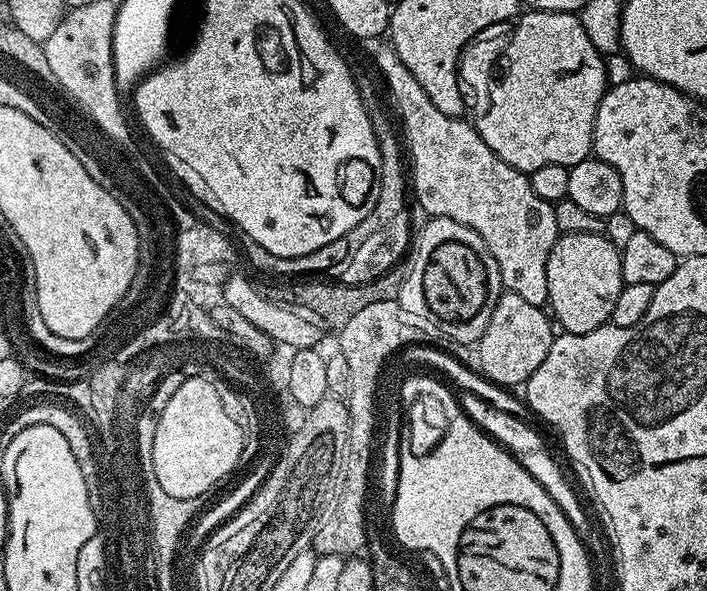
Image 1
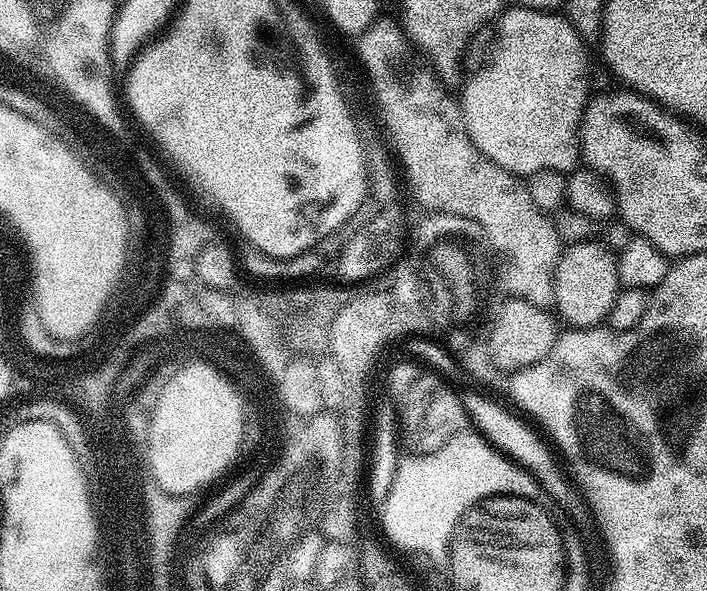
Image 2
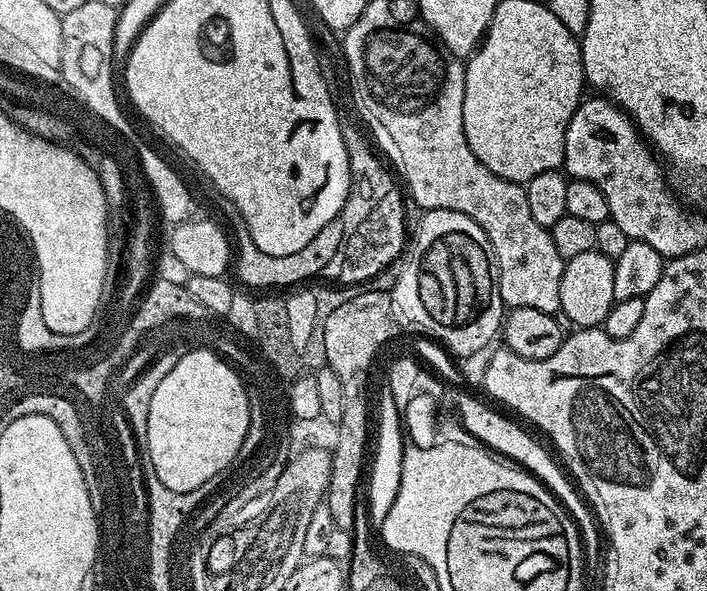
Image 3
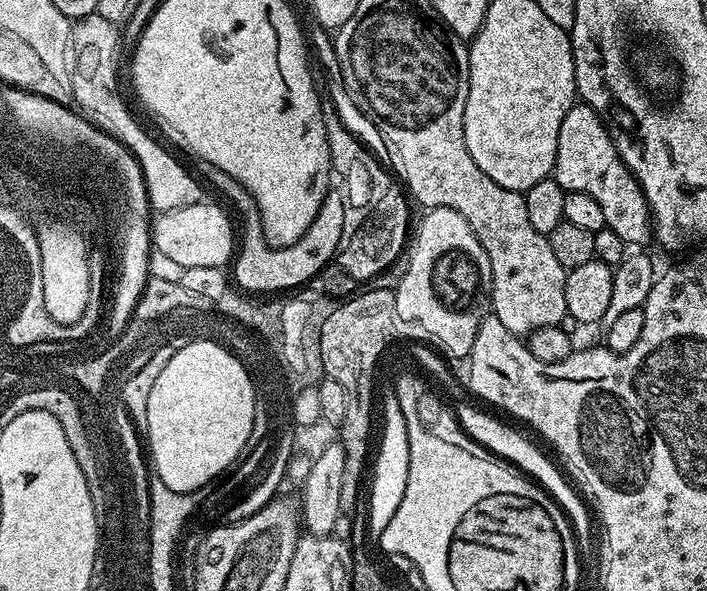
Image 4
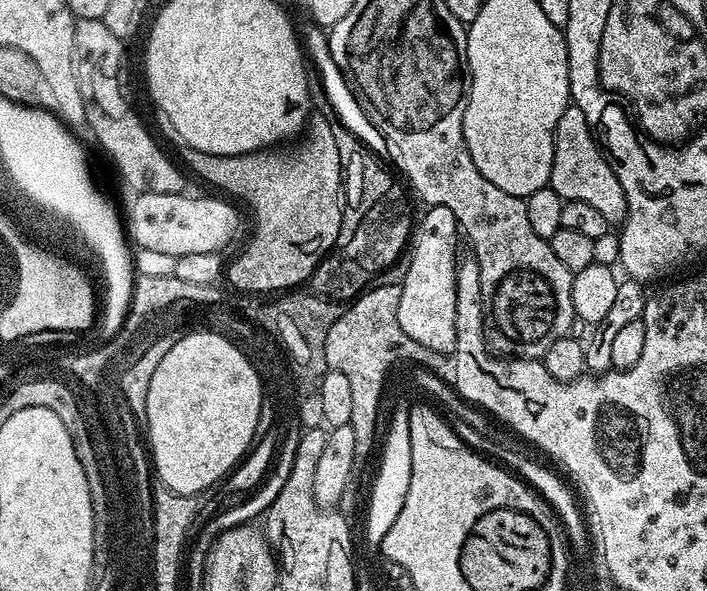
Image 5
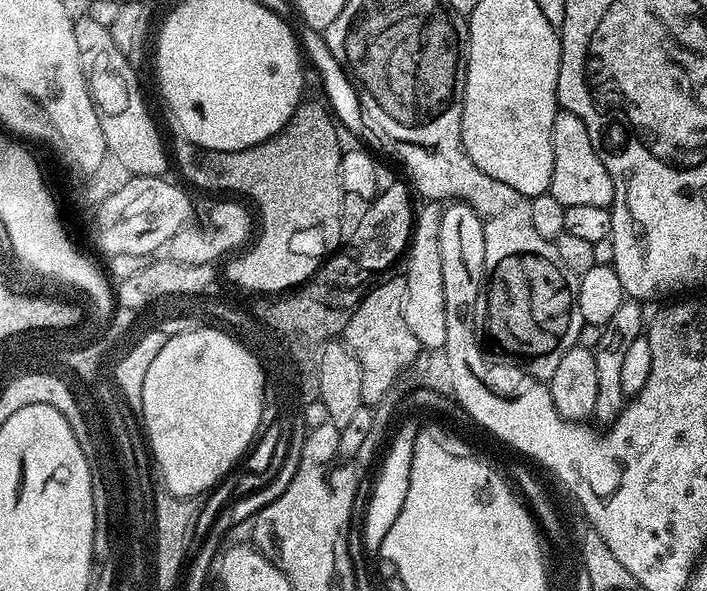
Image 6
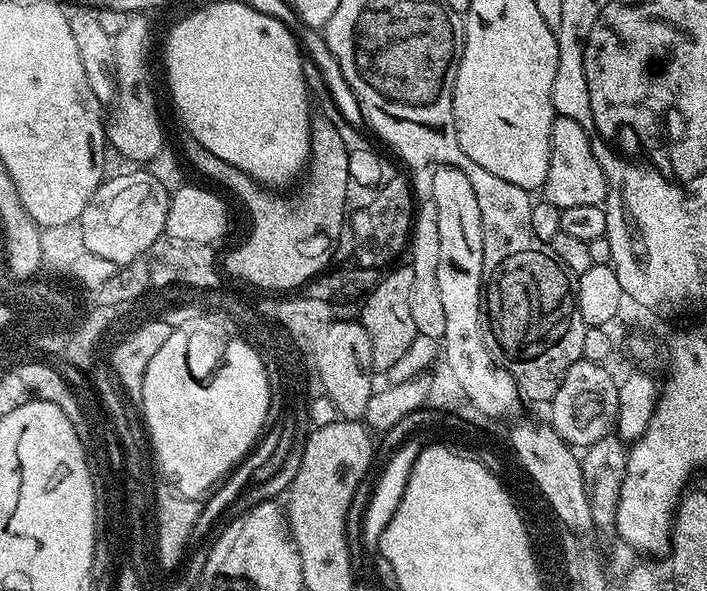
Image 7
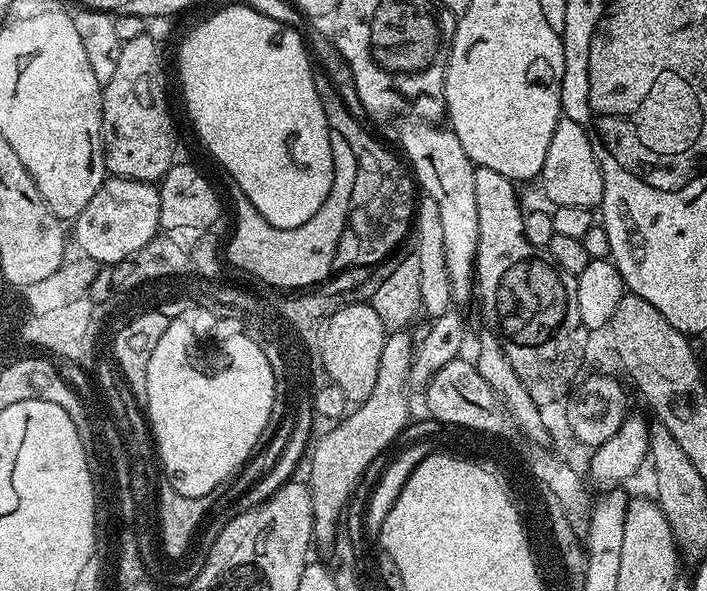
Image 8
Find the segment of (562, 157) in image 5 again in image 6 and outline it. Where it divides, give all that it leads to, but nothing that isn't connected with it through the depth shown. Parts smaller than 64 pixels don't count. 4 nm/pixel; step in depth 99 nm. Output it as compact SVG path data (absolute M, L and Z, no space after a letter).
M563 110L557 111L552 131L552 149L554 150L554 170L548 191L554 198L558 198L558 202L562 202L564 208L570 206L612 207L614 182L602 158L598 158L582 118Z

